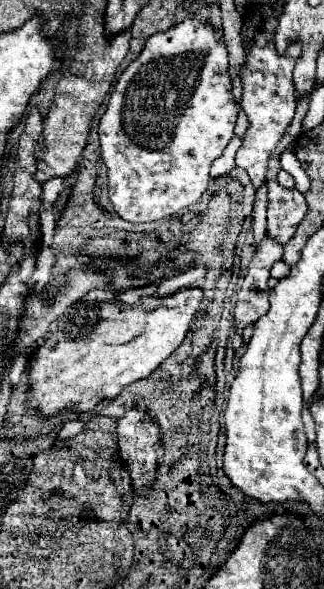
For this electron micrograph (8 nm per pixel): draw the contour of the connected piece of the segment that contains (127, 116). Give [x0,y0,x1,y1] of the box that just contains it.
[99,19,237,223]

